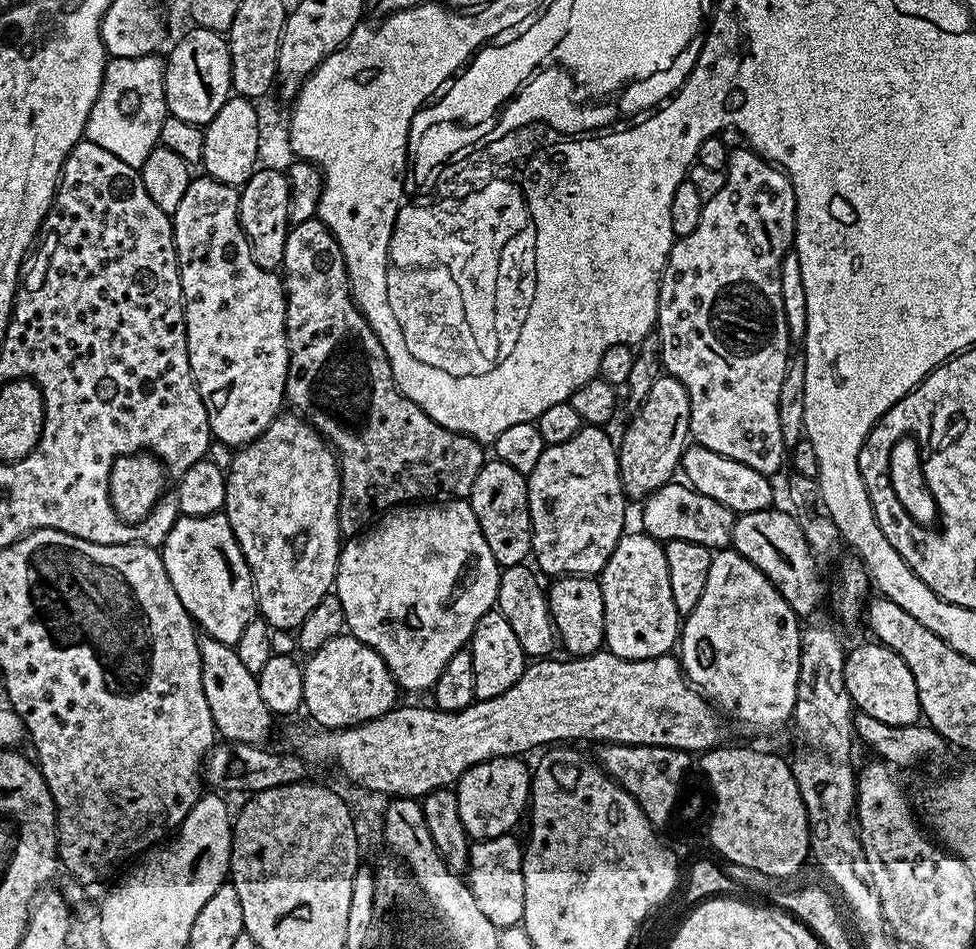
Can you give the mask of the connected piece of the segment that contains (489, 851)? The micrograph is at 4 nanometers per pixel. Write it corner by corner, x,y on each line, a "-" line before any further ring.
515,835
495,836
489,840
478,840
469,850
466,881
478,902
478,910
494,922
499,929
519,925
524,918
526,906
526,882
524,881
524,848
515,840

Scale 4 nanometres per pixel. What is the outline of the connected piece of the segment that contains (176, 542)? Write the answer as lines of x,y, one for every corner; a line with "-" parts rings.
176,517
170,534
164,539
162,555
166,574
182,598
182,606
207,635
218,642
235,645
242,638
242,630
257,615
256,589
252,587
252,572
234,538
228,517

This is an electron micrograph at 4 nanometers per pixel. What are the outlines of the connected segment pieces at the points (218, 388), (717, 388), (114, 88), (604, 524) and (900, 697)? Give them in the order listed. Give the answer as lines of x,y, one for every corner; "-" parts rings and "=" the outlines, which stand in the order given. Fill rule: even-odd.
207,174
197,175
186,186
186,195
182,202
178,202
178,210
171,213
172,237
176,243
176,261
180,267
180,281
182,282
182,294
184,295
184,321
186,322
186,334
188,335
188,353
190,354
190,370
198,390
202,394
202,402
206,406
206,414
210,422
212,439
217,445
229,444
232,450
239,450
252,440
257,440
273,422
281,415
285,407
286,378
290,366
290,350
288,349
288,335
286,334
286,294
284,293
283,279
275,271
258,266
252,257
252,246
244,237
244,231
240,225
240,193
233,185
223,184
212,179
=
733,148
728,153
728,166
722,190
714,194
714,198
704,201
702,218
698,218
698,227
694,234
679,237
673,243
672,252
664,267
664,274
660,277
660,293
656,307
655,335
660,338
660,363
663,371
669,376
678,378
682,386
686,386
686,394
690,398
690,426
691,439
701,444
706,450
714,450
726,458
734,458
734,462
742,462
742,466
750,466
769,478
775,477
775,472
784,464
786,449
782,440
782,429
779,426
779,391
787,374
790,351
786,314
783,312
782,282
780,268
783,258
793,247
796,238
796,195
792,189
792,182
788,175
775,164
768,163
759,152
751,148
=
155,55
138,57
137,60
109,59
104,68
102,90
94,110
90,110
86,139
110,150
114,158
122,158
126,166
139,169
146,162
150,150
157,147
162,122
166,115
164,103
163,59
=
581,426
578,434
566,442
545,447
538,466
534,466
528,477
528,501
532,523
532,556
535,567
548,578
562,576
595,577
603,572
614,546
618,546
626,531
624,525
624,487
620,481
620,458
617,445
600,426
=
879,642
860,644
856,649
845,655
845,688
849,692
853,705
878,722
886,722
890,726
906,726
917,723
921,719
920,703
918,702
918,686
914,686
914,674
910,674
910,666
892,650

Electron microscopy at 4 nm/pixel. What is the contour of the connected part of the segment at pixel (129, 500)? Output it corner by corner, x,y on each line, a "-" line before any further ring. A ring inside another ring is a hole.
154,446
134,448
134,450
124,452
122,456
126,460
120,460
118,464
108,466
104,500
108,502
116,520
126,530
134,530
142,526
148,518
152,518
162,504
178,502
178,490
184,475
174,474
168,460
160,452
156,452

